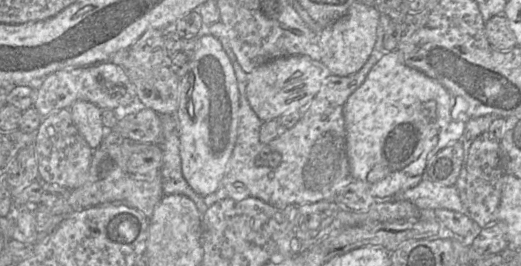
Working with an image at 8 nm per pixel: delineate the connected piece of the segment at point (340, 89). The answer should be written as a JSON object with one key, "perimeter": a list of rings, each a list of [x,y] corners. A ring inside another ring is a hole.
{"perimeter":[[[220,21],[205,26],[206,33],[219,40],[234,69],[239,91],[238,136],[230,160],[217,191],[207,196],[197,194],[187,183],[182,173],[179,153],[178,122],[175,116],[161,115],[163,151],[162,167],[159,177],[164,195],[179,194],[192,200],[199,212],[204,214],[214,203],[224,199],[242,201],[257,198],[278,209],[293,204],[312,204],[320,201],[333,201],[336,194],[353,179],[346,150],[346,128],[343,109],[349,96],[365,81],[367,74],[386,51],[373,49],[366,63],[354,74],[338,76],[328,73],[322,81],[319,91],[305,108],[299,121],[279,136],[265,144],[281,155],[277,167],[257,166],[256,157],[262,148],[260,128],[263,123],[252,110],[247,96],[247,73],[242,70],[228,39],[228,32]]]}

